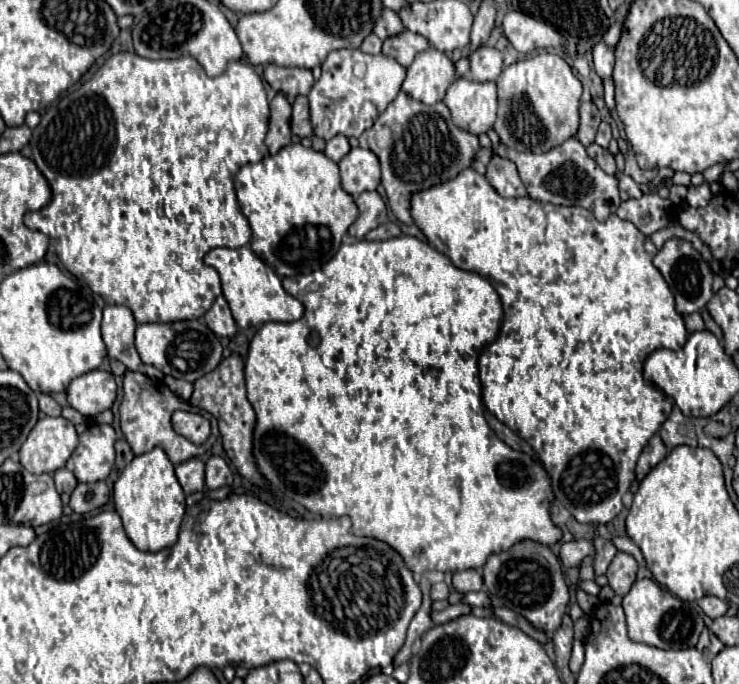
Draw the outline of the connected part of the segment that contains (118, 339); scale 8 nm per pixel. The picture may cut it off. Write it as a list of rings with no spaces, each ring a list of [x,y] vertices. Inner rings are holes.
[[[107,305],[103,309],[103,323],[101,323],[103,341],[107,345],[107,353],[111,359],[119,359],[129,371],[141,371],[147,377],[163,379],[163,373],[151,365],[145,365],[135,349],[133,333],[135,333],[135,319],[133,313],[123,305]]]

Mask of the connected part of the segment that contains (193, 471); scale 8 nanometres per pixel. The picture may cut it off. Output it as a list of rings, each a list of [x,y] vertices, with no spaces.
[[[189,459],[189,461],[183,461],[181,465],[175,465],[177,479],[179,479],[179,483],[187,495],[205,489],[203,469],[205,469],[205,465],[199,459]]]

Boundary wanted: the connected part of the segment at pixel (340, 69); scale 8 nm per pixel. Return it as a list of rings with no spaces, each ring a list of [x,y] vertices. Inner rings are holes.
[[[339,49],[329,53],[321,69],[321,79],[315,81],[309,93],[309,109],[315,135],[323,139],[331,139],[335,135],[361,137],[361,133],[369,129],[387,109],[387,105],[397,97],[407,75],[407,69],[393,61],[393,57],[367,55],[357,49]],[[357,63],[365,67],[361,79],[355,75]]]

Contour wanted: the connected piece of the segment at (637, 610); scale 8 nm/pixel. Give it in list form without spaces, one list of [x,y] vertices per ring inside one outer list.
[[[637,579],[629,589],[629,593],[623,597],[623,609],[627,615],[629,639],[637,643],[647,643],[659,649],[695,647],[705,627],[701,615],[689,603],[671,595],[665,587],[661,587],[653,579]]]

